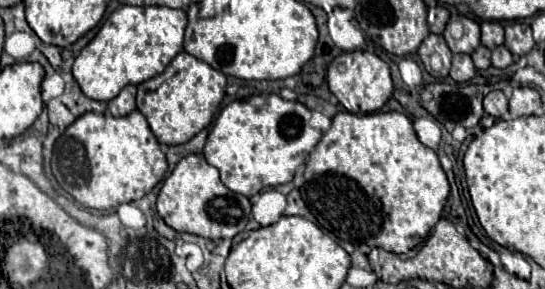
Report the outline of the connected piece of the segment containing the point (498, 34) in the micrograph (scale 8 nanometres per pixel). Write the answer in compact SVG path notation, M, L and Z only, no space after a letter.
M481 22L481 44L495 50L505 42L505 32L499 22Z

